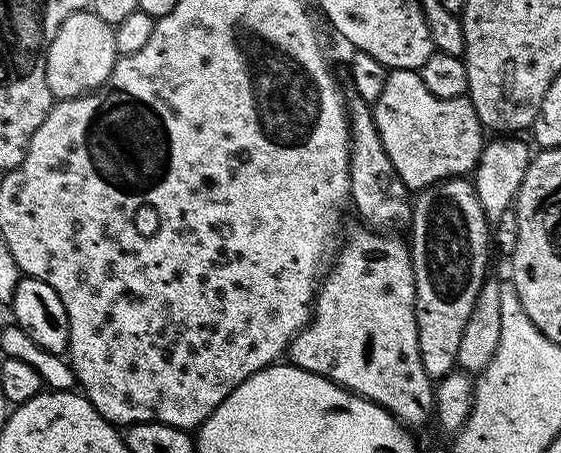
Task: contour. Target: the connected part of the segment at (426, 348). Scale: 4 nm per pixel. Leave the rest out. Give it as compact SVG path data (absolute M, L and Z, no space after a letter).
M467 177L446 178L434 186L415 195L410 227L410 249L412 271L416 277L416 323L418 324L418 348L422 356L422 368L426 368L429 378L439 380L453 373L457 365L458 344L462 330L470 318L475 298L482 288L488 270L488 246L490 250L490 223L484 216L480 202L476 198L473 183Z

